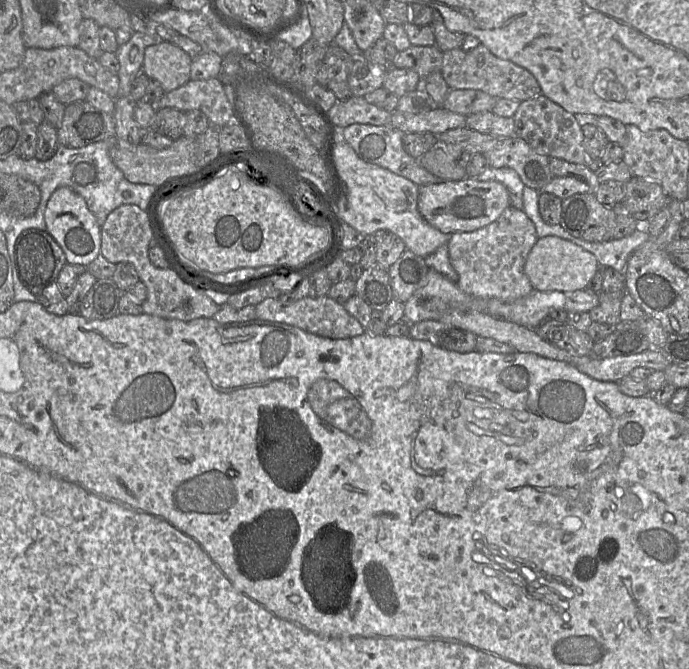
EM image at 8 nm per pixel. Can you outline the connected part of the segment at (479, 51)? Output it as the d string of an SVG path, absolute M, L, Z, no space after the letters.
M481 43L470 52L464 52L460 47L444 51L441 73L450 89L473 89L495 98L517 101L526 101L541 94L540 85L532 73L497 57Z

